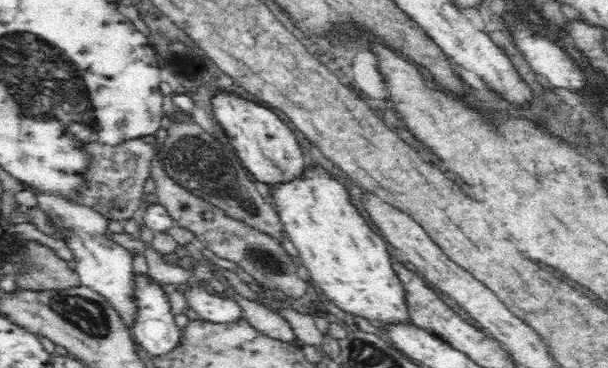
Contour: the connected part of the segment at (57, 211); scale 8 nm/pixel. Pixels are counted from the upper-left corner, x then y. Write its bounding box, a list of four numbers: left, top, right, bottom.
[24,184,138,330]

